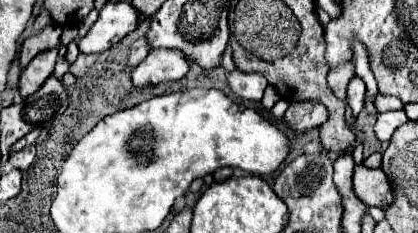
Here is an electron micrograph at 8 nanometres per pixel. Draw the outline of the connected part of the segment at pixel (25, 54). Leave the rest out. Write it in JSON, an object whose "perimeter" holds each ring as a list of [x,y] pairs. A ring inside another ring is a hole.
{"perimeter":[[[46,25],[42,31],[38,31],[36,35],[28,37],[22,43],[22,49],[20,49],[20,67],[24,69],[40,51],[58,47],[60,45],[60,33],[62,33],[62,27]]]}

